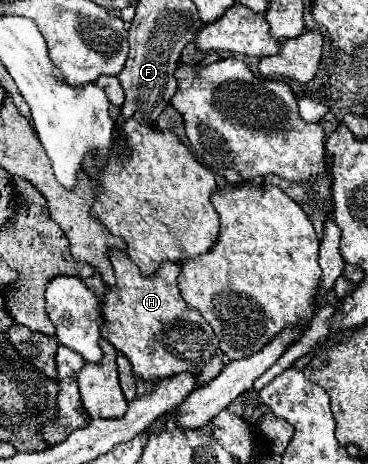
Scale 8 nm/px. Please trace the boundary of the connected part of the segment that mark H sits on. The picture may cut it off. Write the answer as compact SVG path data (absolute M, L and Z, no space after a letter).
M109 252L113 270L115 270L115 278L117 284L115 288L105 292L103 298L103 312L105 312L105 326L101 330L103 338L109 340L119 352L123 352L131 366L133 366L133 374L141 380L147 382L155 382L155 380L163 380L169 376L177 376L185 370L193 372L197 376L199 386L209 384L215 376L219 376L219 372L223 370L223 352L217 344L217 336L213 334L211 326L201 318L199 312L189 310L185 300L181 298L181 290L179 290L179 274L181 274L181 266L173 264L173 262L165 262L155 278L143 278L137 264L129 260L129 256L125 252Z

